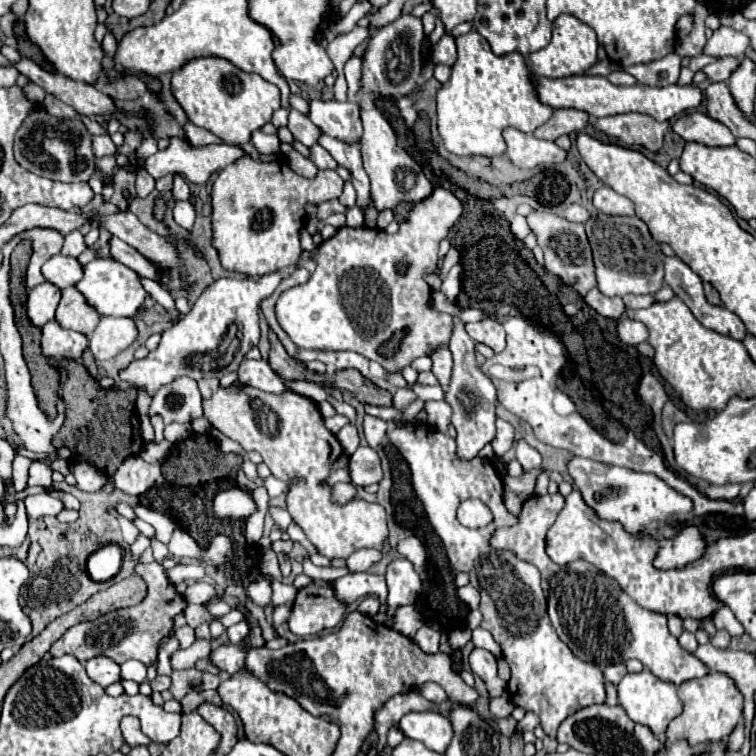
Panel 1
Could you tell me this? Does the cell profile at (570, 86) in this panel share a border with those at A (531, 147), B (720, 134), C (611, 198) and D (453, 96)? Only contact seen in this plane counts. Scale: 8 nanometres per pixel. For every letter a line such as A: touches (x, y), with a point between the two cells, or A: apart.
A: apart
B: touches (687, 111)
C: apart
D: touches (538, 95)

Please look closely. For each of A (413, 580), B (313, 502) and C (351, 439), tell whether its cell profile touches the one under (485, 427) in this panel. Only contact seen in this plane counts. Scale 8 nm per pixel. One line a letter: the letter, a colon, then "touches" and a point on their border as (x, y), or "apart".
A: apart
B: apart
C: apart

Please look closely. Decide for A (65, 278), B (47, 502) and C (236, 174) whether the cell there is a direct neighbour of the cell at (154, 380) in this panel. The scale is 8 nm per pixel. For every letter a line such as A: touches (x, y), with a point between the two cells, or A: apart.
A: apart
B: apart
C: touches (273, 271)

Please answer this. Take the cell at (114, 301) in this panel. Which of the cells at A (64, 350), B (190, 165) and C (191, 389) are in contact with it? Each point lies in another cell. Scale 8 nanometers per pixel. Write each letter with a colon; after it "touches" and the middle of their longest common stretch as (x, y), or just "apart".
A: apart
B: apart
C: apart

